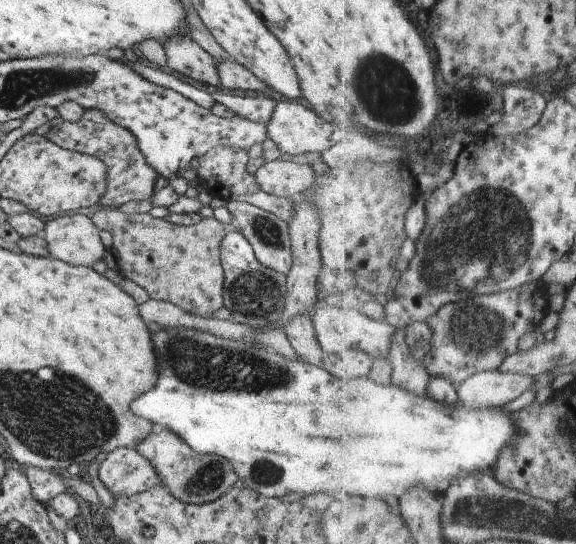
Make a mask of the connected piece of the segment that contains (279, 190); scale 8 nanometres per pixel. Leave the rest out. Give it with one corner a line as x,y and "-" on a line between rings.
279,158
265,161
252,175
263,192
287,199
305,192
315,176
309,165

